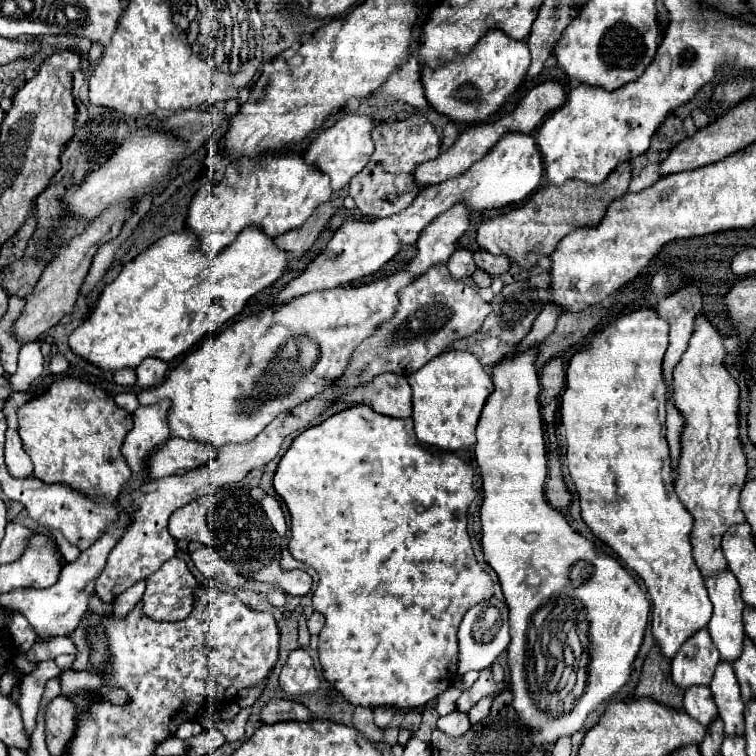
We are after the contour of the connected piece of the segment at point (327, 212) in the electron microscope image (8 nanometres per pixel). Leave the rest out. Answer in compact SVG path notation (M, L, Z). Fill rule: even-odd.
M329 201L329 203L323 203L315 209L315 213L307 219L307 223L303 223L303 227L299 229L293 229L293 231L287 231L283 235L279 235L275 241L279 243L281 249L285 251L291 251L295 257L301 257L305 251L311 249L313 241L317 239L317 235L325 229L327 221L333 217L335 213L335 203Z

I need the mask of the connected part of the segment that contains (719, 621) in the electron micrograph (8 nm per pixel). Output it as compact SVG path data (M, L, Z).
M723 571L721 575L705 577L709 599L713 603L713 617L707 625L711 641L721 653L721 661L733 663L743 651L743 601L735 575Z

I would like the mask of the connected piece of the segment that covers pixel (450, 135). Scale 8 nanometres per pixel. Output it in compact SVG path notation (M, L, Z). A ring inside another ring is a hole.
M448 122L443 130L442 147L443 149L449 148L453 145L454 140L458 137L458 129L453 122Z

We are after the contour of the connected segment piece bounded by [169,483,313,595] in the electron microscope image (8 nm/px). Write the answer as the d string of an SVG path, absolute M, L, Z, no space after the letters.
M237 483L225 485L219 491L193 499L185 507L177 509L169 519L169 533L187 543L201 541L215 547L215 551L237 569L237 573L279 587L289 595L305 595L313 585L309 573L299 569L287 571L281 567L281 537L269 523L261 503L249 495L247 487Z

